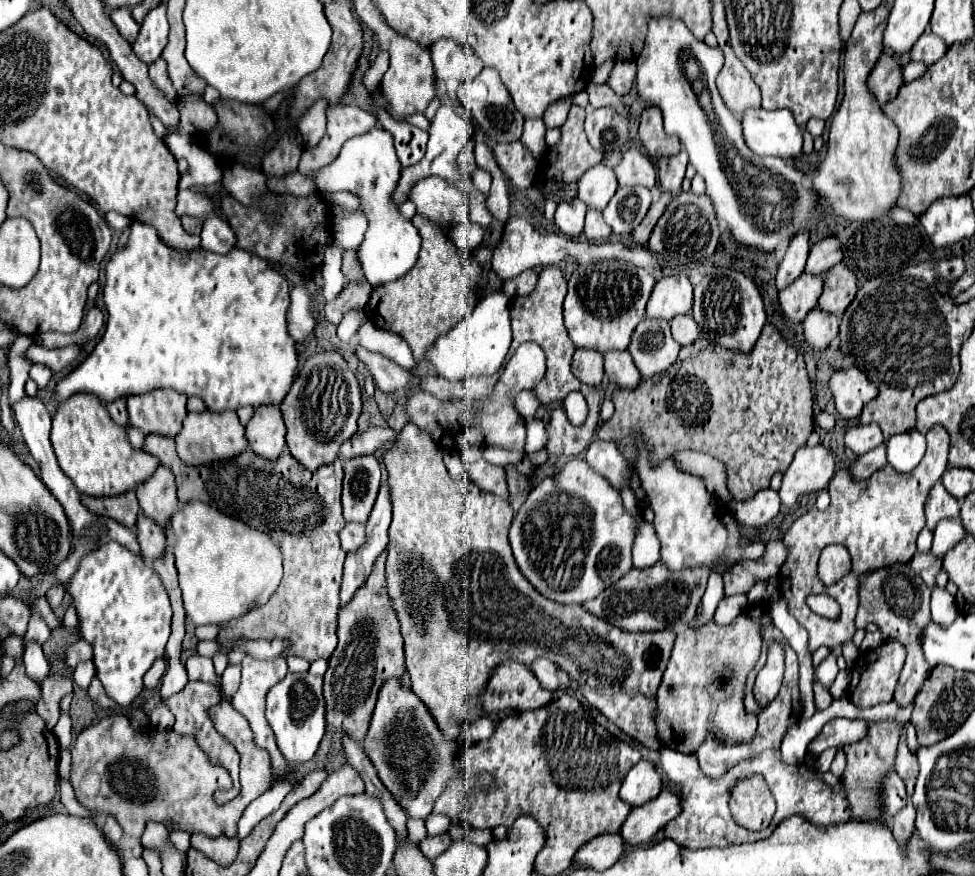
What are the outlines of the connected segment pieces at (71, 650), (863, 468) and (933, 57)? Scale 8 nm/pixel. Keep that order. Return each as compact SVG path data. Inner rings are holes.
M78 640L76 644L68 646L60 658L64 664L66 664L66 670L68 672L74 672L74 668L80 664L80 662L88 662L92 660L92 646L86 642L86 640Z
M884 444L876 450L870 450L868 454L860 456L858 462L850 468L850 472L856 476L856 478L868 478L872 476L876 470L884 468L888 462L886 462L886 450L884 450Z
M924 32L918 38L918 42L912 46L908 56L914 62L922 62L922 64L930 66L932 62L938 62L946 54L946 50L948 50L948 46L944 40L936 38L936 34L932 34L932 32Z

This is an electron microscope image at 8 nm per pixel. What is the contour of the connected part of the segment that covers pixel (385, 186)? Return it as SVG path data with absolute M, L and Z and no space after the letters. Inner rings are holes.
M374 126L366 134L350 138L344 146L340 156L324 168L316 178L316 186L320 190L350 190L360 196L360 208L366 212L368 230L366 238L358 248L358 256L362 262L364 276L372 286L382 286L384 282L392 282L404 276L418 260L420 254L420 234L410 220L404 220L398 214L398 206L390 200L392 190L400 178L400 162L394 150L394 138L388 130Z

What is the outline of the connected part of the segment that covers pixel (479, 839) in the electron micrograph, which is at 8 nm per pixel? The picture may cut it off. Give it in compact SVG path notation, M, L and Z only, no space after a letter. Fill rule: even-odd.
M470 830L470 832L466 832L464 840L474 842L474 844L480 844L480 846L488 846L494 838L492 838L492 832L490 830Z

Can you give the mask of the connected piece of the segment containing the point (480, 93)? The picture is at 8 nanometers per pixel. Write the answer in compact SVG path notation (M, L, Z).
M484 68L478 78L460 84L458 100L472 114L472 118L478 124L478 128L482 128L490 136L490 140L494 140L494 142L514 142L514 140L520 140L524 118L514 108L510 92L506 90L506 86L500 80L500 76L496 74L496 70Z

